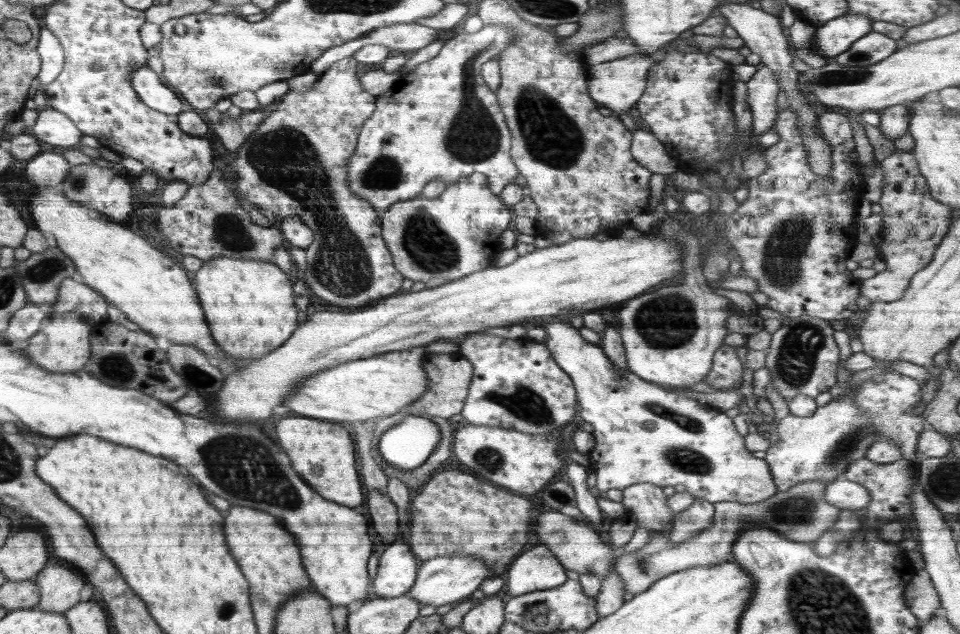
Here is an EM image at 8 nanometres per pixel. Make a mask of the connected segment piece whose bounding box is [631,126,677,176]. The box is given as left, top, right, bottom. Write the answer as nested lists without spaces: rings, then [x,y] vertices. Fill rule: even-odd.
[[[638,126],[631,134],[631,156],[636,162],[648,168],[653,174],[671,176],[677,171],[677,162],[666,153],[655,134]]]

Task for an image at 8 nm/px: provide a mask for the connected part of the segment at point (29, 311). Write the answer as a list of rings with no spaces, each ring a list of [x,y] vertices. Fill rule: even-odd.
[[[26,303],[10,318],[8,328],[4,330],[1,336],[2,340],[4,342],[14,342],[34,336],[40,330],[45,319],[49,318],[50,310],[52,310],[52,303]]]

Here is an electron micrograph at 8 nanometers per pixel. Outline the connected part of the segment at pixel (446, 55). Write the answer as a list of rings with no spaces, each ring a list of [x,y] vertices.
[[[486,24],[483,25],[482,29],[478,32],[474,32],[474,34],[459,33],[454,36],[452,40],[448,40],[444,43],[441,51],[434,58],[416,66],[410,73],[396,80],[386,92],[378,95],[376,97],[374,112],[362,125],[355,154],[349,161],[348,189],[354,191],[354,194],[364,198],[367,202],[370,202],[372,207],[381,216],[386,213],[388,207],[394,205],[396,202],[418,196],[421,190],[425,188],[425,185],[428,184],[428,182],[434,181],[434,178],[438,178],[438,180],[442,180],[442,182],[446,182],[446,184],[452,184],[452,182],[458,182],[462,176],[465,178],[474,173],[484,174],[487,177],[492,194],[496,195],[499,195],[502,189],[508,184],[514,183],[519,175],[519,171],[514,165],[514,161],[509,152],[511,148],[511,132],[506,124],[505,116],[500,105],[498,104],[496,94],[488,88],[481,74],[482,65],[489,60],[498,58],[500,51],[504,51],[504,47],[510,45],[510,41],[516,39],[514,33],[516,32],[514,32],[512,28],[508,28],[508,26],[504,26],[504,24]]]

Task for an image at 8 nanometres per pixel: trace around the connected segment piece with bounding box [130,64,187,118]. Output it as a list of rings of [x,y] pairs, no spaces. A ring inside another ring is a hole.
[[[148,64],[138,66],[130,82],[142,102],[146,102],[146,105],[158,112],[174,118],[187,107],[176,90],[166,84],[162,76],[152,70]]]

